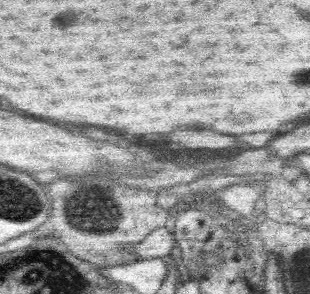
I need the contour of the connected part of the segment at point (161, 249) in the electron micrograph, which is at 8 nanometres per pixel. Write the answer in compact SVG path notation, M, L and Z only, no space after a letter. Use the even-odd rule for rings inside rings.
M171 226L157 227L140 243L126 244L123 249L131 251L135 259L152 259L170 255L172 248L177 245Z

